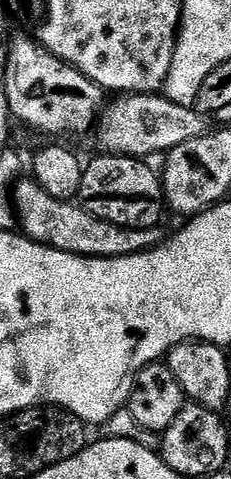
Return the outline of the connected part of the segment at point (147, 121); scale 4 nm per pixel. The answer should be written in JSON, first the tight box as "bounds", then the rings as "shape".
{"bounds":[98,93,208,157],"shape":[[[126,93],[114,104],[107,106],[100,116],[98,135],[102,138],[101,150],[115,155],[131,157],[150,157],[157,151],[168,153],[192,137],[205,135],[208,130],[208,119],[195,110],[193,106],[174,104],[162,93]]]}

